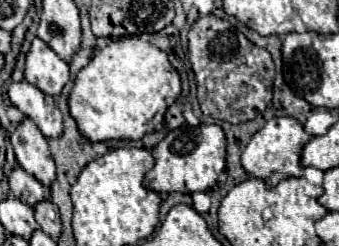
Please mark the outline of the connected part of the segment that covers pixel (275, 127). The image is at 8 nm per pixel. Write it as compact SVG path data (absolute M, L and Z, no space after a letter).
M272 117L264 123L262 129L258 129L246 149L242 151L242 167L258 177L266 179L270 185L278 183L286 177L302 177L304 167L300 163L302 147L310 141L310 135L304 131L304 125L294 117Z

